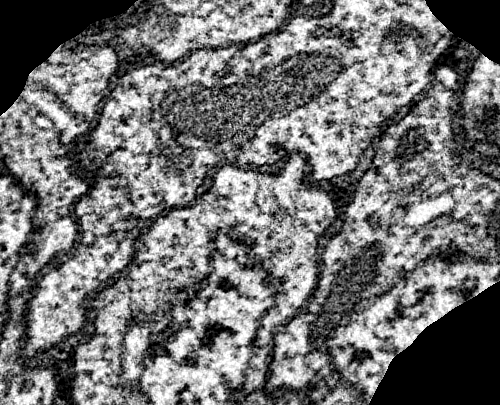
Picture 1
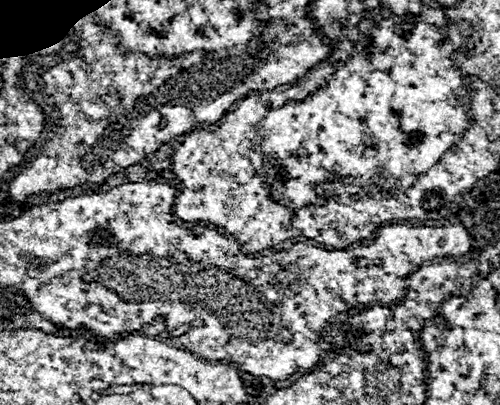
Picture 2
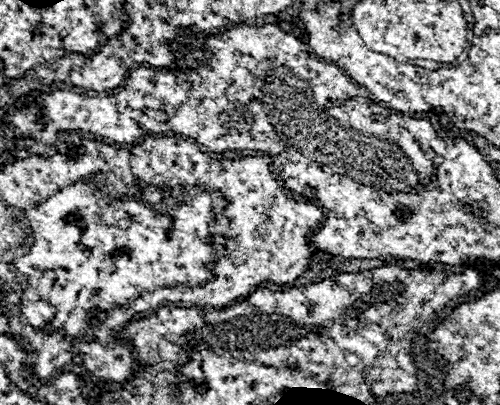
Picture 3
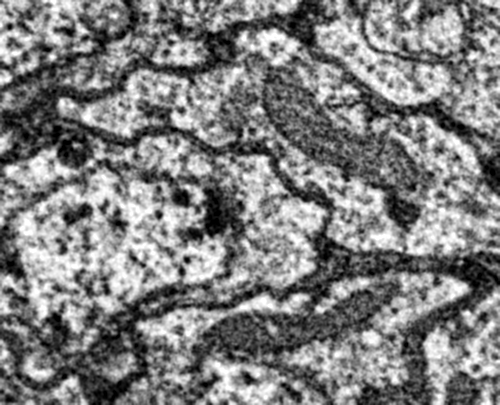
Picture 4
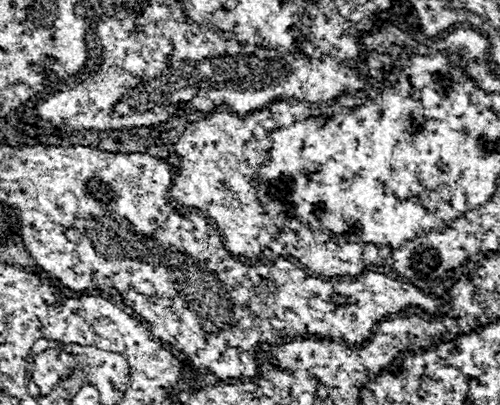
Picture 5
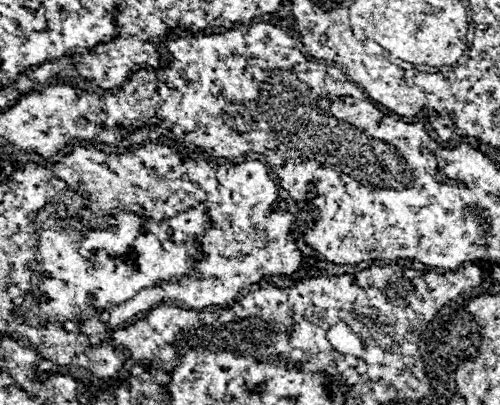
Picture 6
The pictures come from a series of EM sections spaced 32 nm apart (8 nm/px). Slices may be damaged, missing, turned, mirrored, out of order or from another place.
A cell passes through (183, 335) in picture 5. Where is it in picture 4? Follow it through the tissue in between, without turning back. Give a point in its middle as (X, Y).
(403, 184)

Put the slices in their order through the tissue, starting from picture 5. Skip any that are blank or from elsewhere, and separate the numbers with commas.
5, 4, 2, 3, 1, 6

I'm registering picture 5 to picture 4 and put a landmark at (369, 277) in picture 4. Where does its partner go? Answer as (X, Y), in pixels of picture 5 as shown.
(133, 125)

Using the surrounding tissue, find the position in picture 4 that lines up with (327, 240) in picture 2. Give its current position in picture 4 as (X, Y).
(187, 144)

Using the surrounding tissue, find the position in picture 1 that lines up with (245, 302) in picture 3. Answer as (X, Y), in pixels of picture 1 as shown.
(325, 269)

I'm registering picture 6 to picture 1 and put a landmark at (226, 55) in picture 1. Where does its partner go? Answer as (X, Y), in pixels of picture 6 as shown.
(350, 92)

